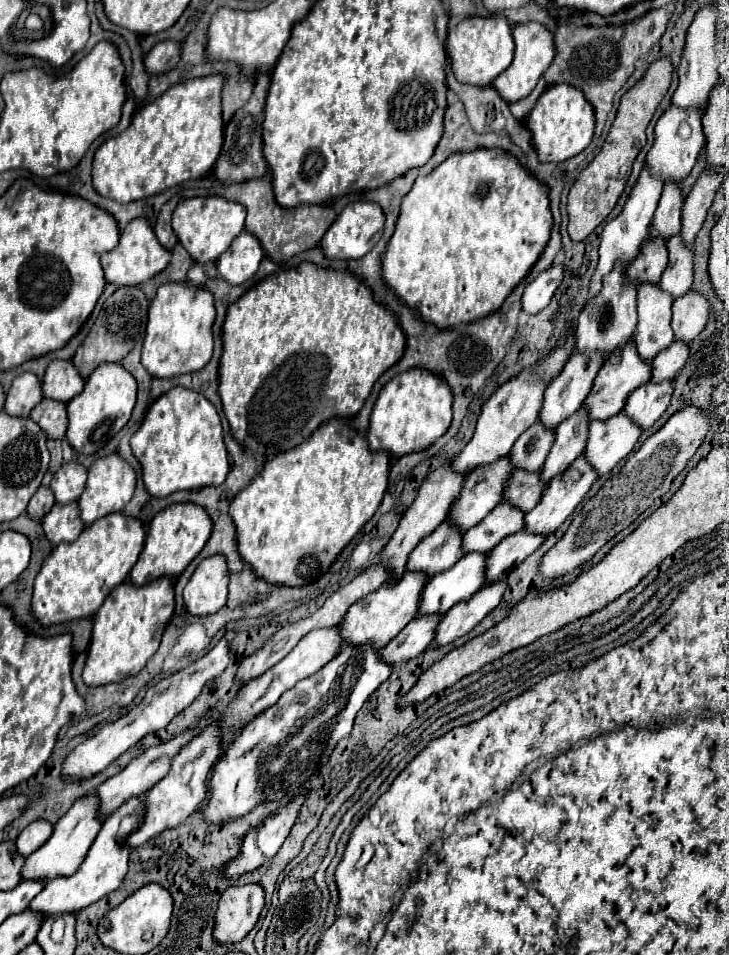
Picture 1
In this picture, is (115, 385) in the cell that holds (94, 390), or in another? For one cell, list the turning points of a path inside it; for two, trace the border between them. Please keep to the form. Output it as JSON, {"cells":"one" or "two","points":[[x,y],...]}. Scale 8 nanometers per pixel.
{"cells":"one","points":[[100,380]]}

